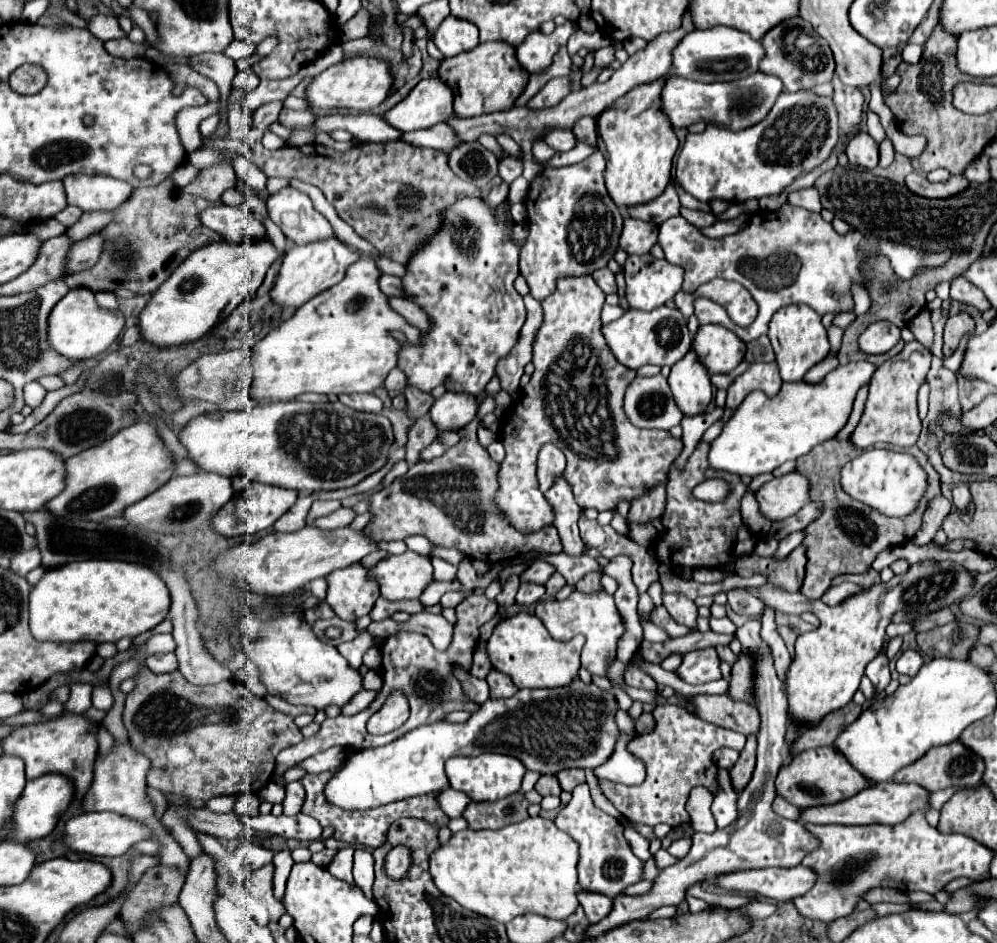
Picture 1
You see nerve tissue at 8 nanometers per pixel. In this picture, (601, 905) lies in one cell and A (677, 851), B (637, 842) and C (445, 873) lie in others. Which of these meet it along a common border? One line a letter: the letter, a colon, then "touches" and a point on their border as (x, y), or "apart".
A: apart
B: apart
C: touches (576, 896)

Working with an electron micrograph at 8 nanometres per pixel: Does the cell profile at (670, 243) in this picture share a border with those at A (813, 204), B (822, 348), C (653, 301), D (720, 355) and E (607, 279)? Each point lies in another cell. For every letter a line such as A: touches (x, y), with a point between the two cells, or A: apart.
A: touches (802, 208)
B: touches (789, 304)
C: touches (680, 266)
D: touches (726, 328)
E: apart

